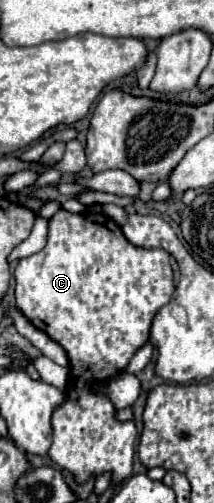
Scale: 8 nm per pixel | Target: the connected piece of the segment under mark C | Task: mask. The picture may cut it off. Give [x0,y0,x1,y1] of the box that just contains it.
[16,211,174,485]

